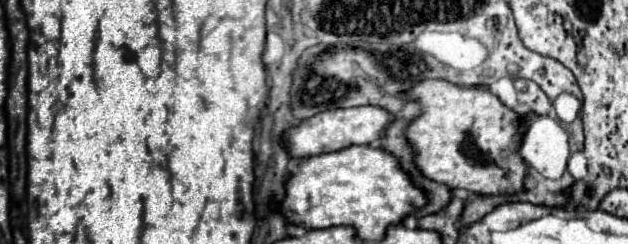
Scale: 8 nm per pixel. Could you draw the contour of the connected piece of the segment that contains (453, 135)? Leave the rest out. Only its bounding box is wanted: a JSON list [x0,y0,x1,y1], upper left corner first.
[404,79,528,195]

